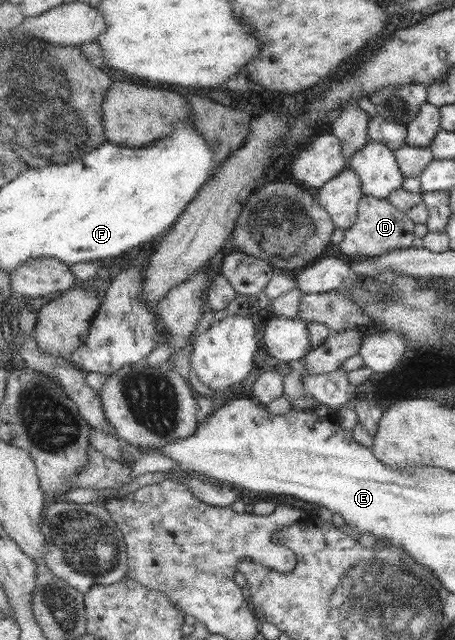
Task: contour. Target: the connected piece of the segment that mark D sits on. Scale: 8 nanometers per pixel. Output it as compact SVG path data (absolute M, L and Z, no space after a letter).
M364 194L358 210L358 221L345 231L339 249L346 255L382 255L390 250L408 249L414 243L414 220L394 207L388 199Z

